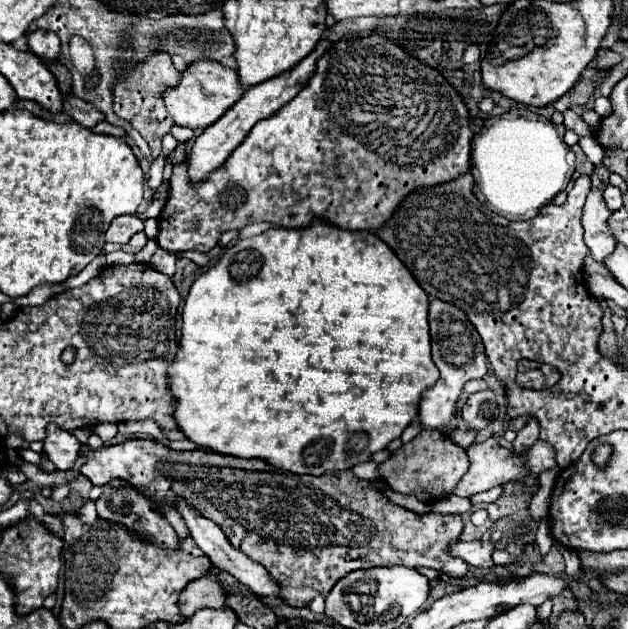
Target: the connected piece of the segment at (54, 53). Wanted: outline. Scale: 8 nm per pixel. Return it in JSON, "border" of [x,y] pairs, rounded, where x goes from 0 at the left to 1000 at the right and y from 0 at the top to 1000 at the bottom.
{"border":[[[57,46],[51,52],[41,56],[45,62],[45,75],[54,87],[67,91],[67,94],[89,94],[96,87],[96,62],[89,52],[83,49],[70,49],[70,46]]]}

